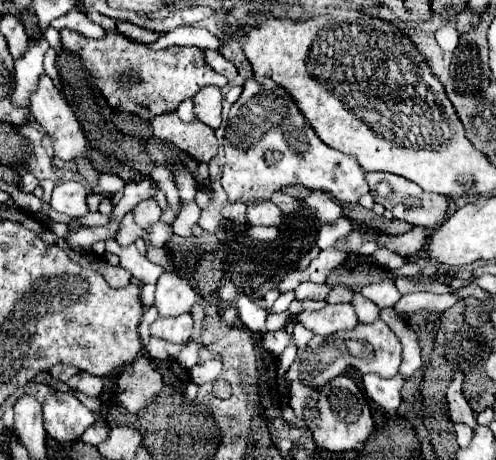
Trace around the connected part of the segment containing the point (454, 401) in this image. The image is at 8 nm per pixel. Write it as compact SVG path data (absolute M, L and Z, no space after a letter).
M457 368L453 372L453 378L449 382L447 388L447 402L449 402L449 416L453 422L463 422L471 428L477 426L475 422L475 412L469 408L463 392L461 392L461 384L463 384L463 372Z

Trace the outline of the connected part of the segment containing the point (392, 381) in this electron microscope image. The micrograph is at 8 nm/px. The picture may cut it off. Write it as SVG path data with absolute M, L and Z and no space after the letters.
M365 374L363 384L365 392L371 400L375 400L379 406L385 408L385 412L395 412L401 404L401 386L403 386L403 376L397 374L395 378L379 378L377 374Z

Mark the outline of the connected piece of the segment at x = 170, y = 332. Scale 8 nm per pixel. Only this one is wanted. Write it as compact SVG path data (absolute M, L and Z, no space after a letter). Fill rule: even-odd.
M183 312L183 316L159 316L151 326L149 326L151 336L167 340L167 342L185 342L191 338L193 332L193 316L191 312Z

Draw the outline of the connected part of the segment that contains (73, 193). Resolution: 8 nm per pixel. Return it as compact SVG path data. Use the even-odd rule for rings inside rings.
M61 182L53 188L51 206L67 216L87 216L87 188L81 182Z

